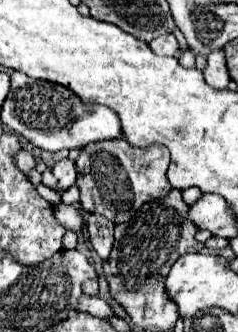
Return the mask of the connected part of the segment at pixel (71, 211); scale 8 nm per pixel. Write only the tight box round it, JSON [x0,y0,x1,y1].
[54,203,83,233]

